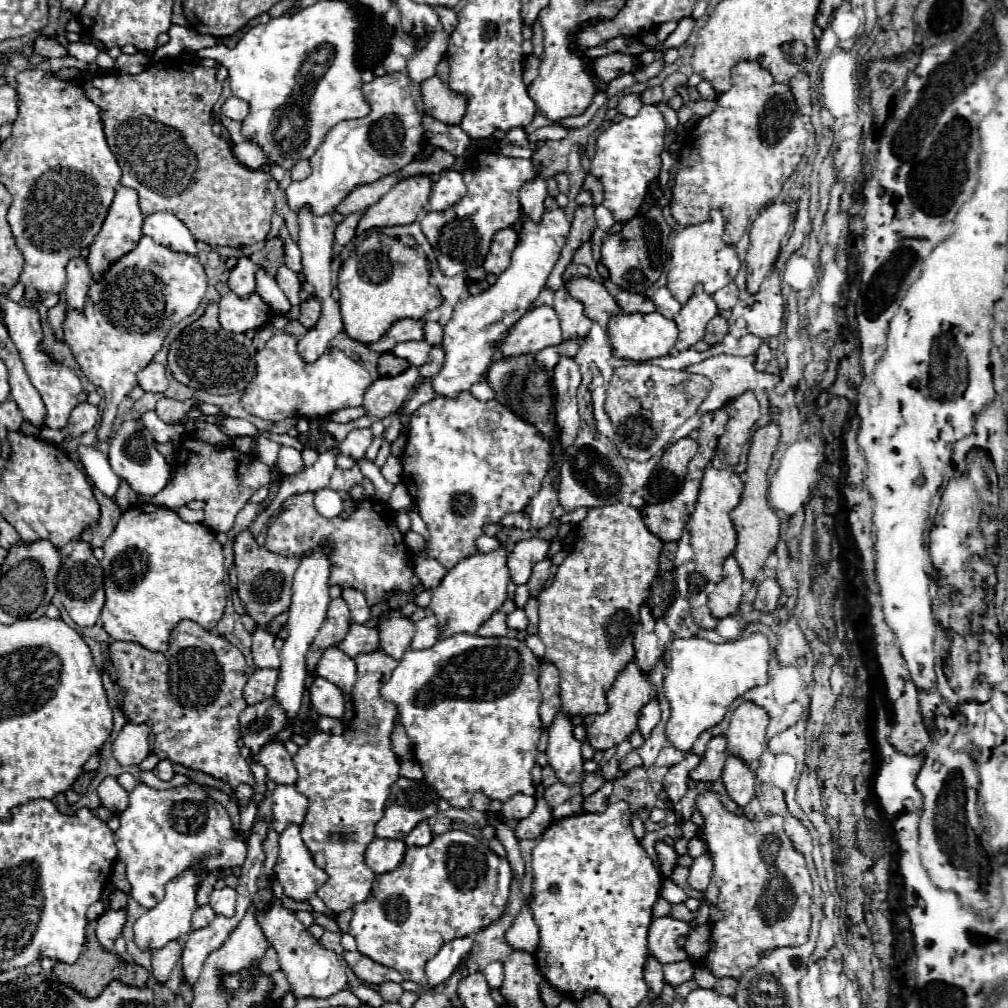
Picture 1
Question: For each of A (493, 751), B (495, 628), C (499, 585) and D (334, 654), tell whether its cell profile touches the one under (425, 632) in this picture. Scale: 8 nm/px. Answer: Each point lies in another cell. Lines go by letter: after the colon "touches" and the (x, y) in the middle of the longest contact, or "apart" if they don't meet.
A: touches (424, 649)
B: apart
C: touches (437, 623)
D: apart

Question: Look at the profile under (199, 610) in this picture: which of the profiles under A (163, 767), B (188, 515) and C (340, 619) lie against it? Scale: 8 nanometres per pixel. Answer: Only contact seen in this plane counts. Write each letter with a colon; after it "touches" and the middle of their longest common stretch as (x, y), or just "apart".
A: apart
B: touches (187, 521)
C: apart

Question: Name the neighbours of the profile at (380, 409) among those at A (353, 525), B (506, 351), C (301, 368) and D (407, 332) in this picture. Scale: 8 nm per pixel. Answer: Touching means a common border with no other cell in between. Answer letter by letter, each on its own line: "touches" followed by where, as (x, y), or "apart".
A: apart
B: apart
C: touches (363, 393)
D: apart

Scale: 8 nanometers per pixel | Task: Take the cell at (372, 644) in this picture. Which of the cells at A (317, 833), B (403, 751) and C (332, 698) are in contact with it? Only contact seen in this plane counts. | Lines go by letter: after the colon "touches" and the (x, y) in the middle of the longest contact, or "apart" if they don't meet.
A: touches (366, 652)
B: apart
C: apart

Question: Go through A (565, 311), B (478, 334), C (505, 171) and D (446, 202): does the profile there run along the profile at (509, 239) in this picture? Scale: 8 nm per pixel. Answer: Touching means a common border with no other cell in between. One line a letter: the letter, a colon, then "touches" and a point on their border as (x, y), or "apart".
A: apart
B: touches (511, 253)
C: touches (491, 239)
D: apart

